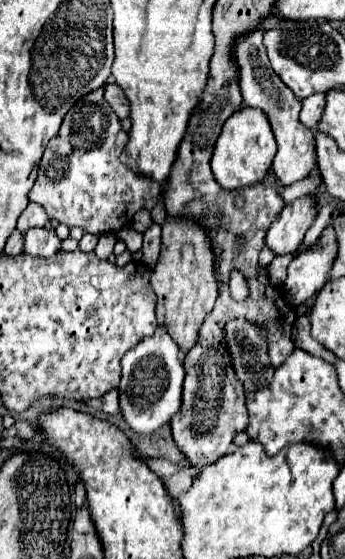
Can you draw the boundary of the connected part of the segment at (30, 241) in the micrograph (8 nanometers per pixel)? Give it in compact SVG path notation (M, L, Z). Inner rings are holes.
M31 228L25 234L25 254L29 256L53 256L61 250L61 240L53 230L45 228Z

